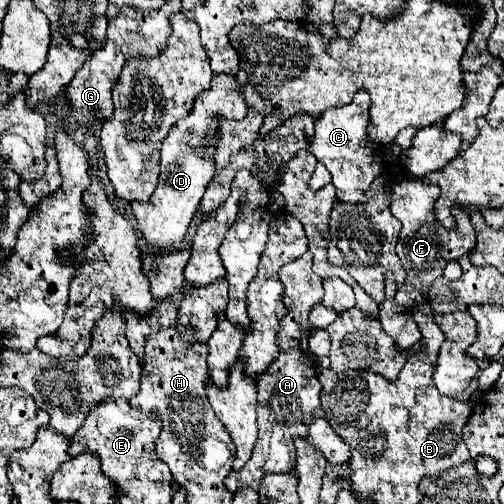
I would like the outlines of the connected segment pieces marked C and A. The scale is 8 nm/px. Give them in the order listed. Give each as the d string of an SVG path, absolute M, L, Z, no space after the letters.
M358 92L354 100L348 106L340 108L328 108L324 116L316 120L316 134L310 146L310 152L322 162L330 174L332 182L336 186L336 198L344 204L360 204L366 200L364 192L374 182L376 176L382 172L382 152L370 144L366 136L368 126L368 106L370 98L366 92Z
M306 252L302 258L286 264L278 272L284 284L284 306L288 314L280 324L280 356L270 364L270 368L258 376L258 440L252 450L252 458L240 472L230 472L224 480L224 486L230 492L238 492L244 486L258 490L264 474L270 470L288 474L296 466L296 438L306 438L310 416L320 406L320 390L322 384L316 378L316 356L308 350L308 338L312 334L312 326L308 324L308 312L314 304L318 304L324 296L322 278L312 272L312 256Z

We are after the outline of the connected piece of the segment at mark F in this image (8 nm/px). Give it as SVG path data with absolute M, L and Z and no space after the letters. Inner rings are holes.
M410 176L410 180L394 180L392 178L392 202L390 210L394 218L402 222L400 240L396 244L396 254L406 270L406 280L396 292L396 304L412 310L416 304L426 302L426 294L436 278L444 274L444 268L450 260L458 260L470 252L476 244L476 232L470 224L468 210L454 208L456 228L446 230L434 218L434 202L438 200L438 186L422 184L420 178Z

